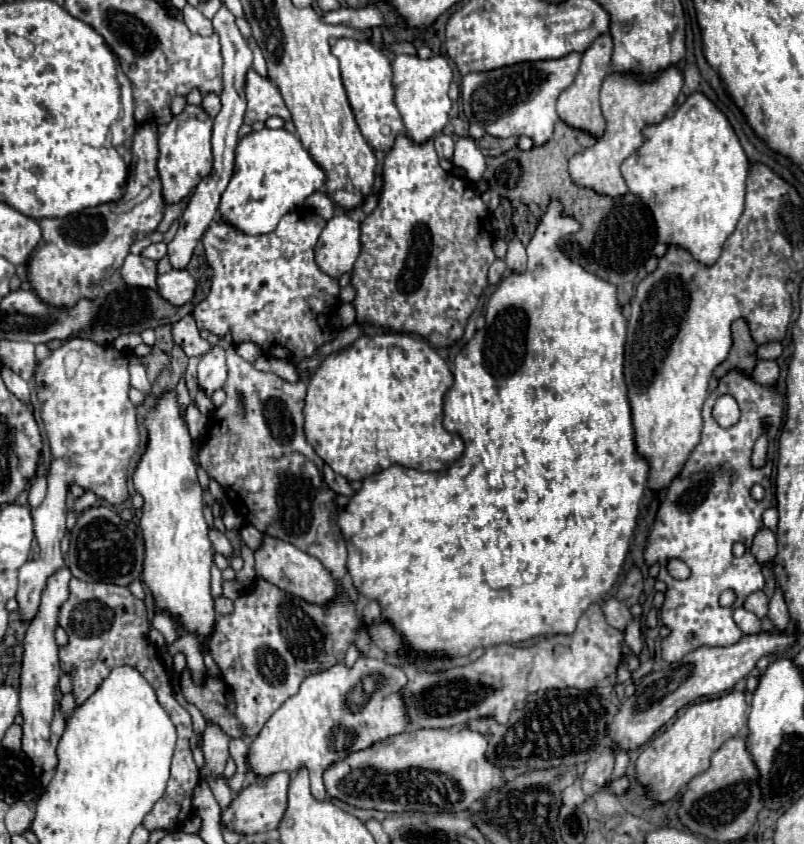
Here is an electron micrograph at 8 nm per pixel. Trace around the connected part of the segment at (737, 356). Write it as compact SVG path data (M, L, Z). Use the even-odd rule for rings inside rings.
M739 318L733 322L731 330L733 330L733 350L729 352L727 360L715 368L713 376L717 376L717 378L725 376L733 368L739 368L745 374L751 374L757 364L757 348L759 346L751 338L747 322L743 318Z

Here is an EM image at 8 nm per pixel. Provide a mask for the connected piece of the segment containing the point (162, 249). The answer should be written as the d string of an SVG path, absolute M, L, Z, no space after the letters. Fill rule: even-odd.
M165 242L151 244L151 246L147 246L147 248L141 252L141 256L151 258L151 260L155 260L155 262L159 262L159 260L161 260L165 254L167 254L167 244L165 244Z

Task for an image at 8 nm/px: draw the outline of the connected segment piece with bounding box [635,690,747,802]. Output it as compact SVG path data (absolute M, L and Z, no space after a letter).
M727 692L719 698L691 704L663 734L659 734L637 758L637 776L641 784L651 788L651 796L661 802L671 800L691 778L709 768L711 754L731 736L747 726L745 692Z

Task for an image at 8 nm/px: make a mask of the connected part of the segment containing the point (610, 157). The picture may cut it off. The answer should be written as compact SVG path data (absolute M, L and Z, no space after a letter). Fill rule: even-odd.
M669 66L649 80L639 78L633 72L611 72L603 80L601 88L601 108L607 118L607 128L593 146L585 148L583 152L577 152L569 160L569 172L573 180L605 196L623 196L627 192L627 184L619 172L621 162L641 146L641 128L649 124L649 120L663 120L673 110L681 86L683 72L679 66Z

